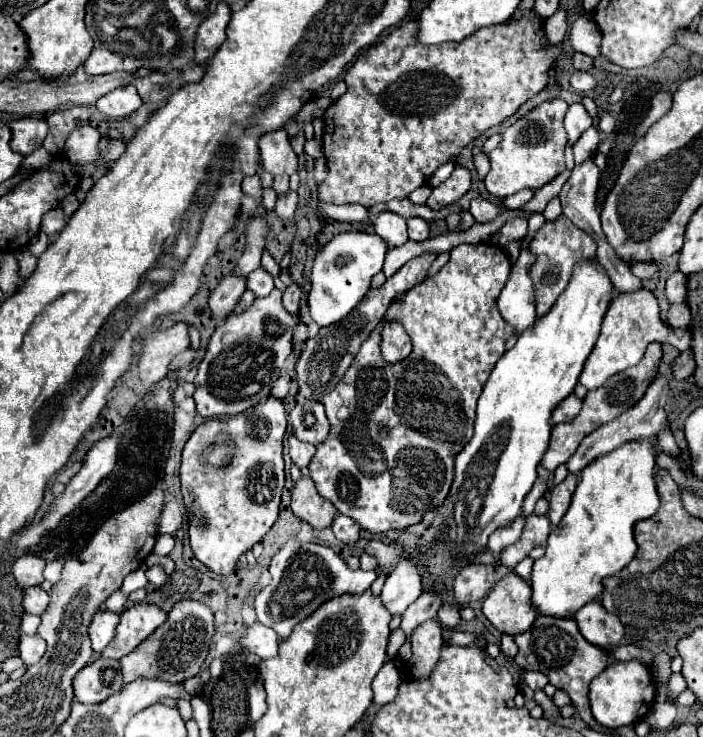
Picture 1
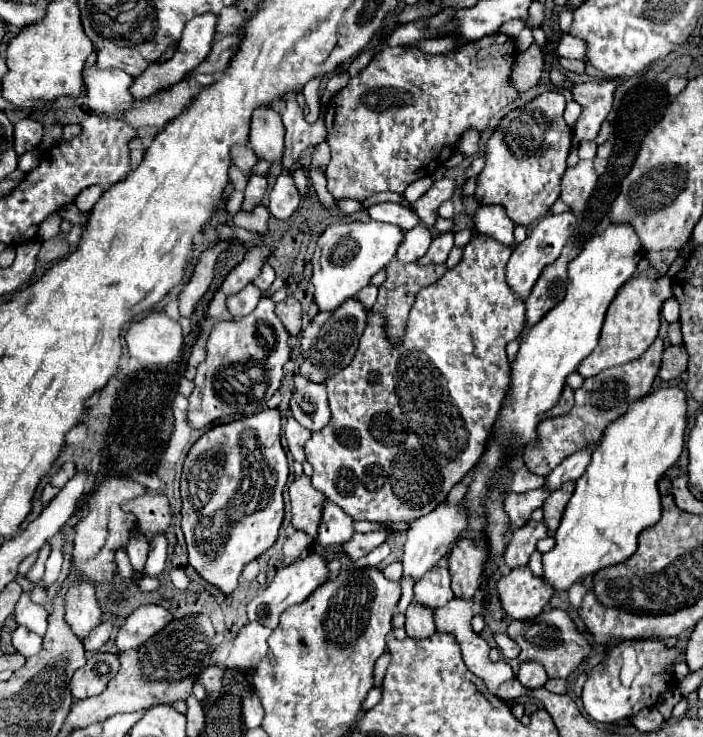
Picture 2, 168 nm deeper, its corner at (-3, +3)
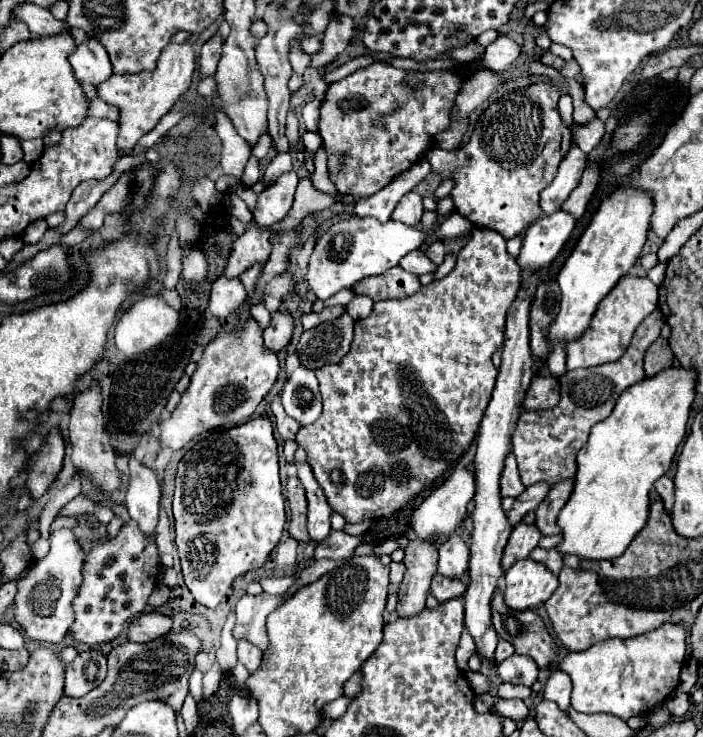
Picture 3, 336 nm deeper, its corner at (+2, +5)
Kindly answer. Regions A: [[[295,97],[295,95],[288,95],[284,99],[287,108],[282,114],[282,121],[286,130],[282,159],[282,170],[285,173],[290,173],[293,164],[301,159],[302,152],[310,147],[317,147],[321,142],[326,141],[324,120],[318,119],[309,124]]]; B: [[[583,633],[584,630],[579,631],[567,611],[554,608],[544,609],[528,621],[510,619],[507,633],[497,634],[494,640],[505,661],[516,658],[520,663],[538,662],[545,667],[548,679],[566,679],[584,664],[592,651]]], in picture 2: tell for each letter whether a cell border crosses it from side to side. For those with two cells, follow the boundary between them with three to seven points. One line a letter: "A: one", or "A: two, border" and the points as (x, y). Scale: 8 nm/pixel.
A: one
B: two, border (505, 633), (519, 647), (517, 658)

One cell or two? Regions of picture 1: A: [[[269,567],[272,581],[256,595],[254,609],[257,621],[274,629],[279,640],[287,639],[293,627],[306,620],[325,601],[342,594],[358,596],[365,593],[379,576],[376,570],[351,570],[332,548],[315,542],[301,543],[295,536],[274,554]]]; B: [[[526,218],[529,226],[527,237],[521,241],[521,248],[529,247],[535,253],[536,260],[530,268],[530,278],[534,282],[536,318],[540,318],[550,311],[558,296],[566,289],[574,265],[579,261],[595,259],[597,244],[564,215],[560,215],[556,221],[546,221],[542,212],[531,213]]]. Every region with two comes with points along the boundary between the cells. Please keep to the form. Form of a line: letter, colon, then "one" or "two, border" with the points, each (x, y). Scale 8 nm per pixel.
A: one
B: two, border (547, 221), (531, 237), (529, 246)

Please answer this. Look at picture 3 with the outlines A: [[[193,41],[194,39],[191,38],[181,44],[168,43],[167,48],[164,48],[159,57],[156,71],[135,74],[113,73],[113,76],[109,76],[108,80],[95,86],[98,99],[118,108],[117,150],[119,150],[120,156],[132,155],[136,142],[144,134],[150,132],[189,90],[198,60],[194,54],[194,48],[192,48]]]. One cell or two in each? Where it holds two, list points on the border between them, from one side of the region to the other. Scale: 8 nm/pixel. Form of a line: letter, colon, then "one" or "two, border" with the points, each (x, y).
A: one

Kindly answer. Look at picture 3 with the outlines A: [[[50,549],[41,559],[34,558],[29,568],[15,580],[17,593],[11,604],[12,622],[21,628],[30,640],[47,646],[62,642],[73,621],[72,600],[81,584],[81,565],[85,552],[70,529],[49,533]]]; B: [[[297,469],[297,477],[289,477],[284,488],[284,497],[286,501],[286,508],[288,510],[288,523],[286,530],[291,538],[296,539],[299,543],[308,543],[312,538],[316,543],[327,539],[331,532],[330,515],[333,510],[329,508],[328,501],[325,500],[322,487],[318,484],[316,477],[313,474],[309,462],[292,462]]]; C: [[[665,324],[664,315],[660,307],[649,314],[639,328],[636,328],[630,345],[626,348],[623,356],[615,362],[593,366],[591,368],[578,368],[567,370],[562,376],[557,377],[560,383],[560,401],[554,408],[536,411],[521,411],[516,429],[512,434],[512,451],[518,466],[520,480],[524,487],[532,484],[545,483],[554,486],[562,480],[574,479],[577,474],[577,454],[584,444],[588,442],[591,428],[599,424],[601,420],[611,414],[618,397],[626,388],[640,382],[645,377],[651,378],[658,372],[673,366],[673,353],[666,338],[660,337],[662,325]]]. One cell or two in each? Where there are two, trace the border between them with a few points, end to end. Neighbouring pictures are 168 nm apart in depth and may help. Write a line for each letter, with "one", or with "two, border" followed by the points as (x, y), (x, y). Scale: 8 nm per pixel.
A: one
B: two, border (296, 478), (299, 480), (304, 491), (306, 528), (307, 533), (311, 537)
C: two, border (659, 337), (643, 353), (642, 366), (645, 376)

